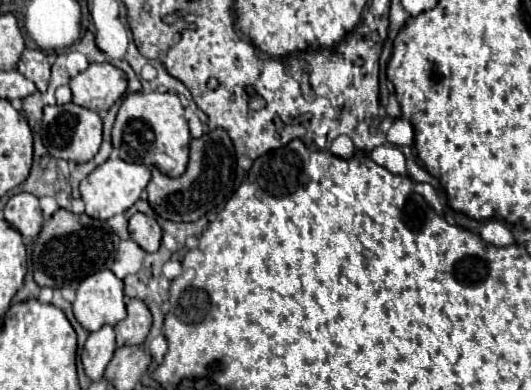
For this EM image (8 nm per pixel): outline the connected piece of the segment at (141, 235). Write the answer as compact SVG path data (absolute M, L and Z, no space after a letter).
M136 212L130 222L128 222L128 232L130 238L146 252L156 252L160 248L160 238L162 238L162 228L158 222L146 214Z

